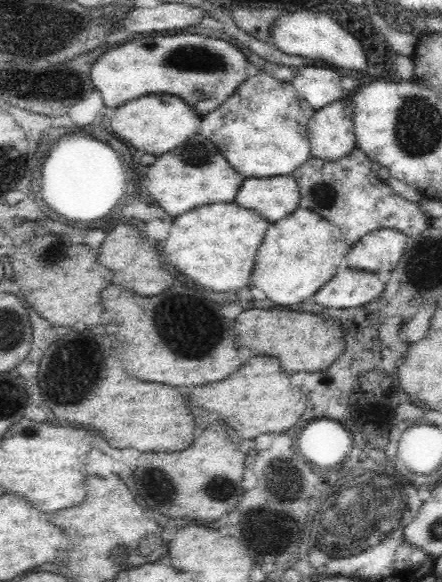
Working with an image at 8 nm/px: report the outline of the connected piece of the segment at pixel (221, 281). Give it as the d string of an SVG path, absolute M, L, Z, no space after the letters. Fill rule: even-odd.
M237 203L207 204L191 209L175 219L165 239L165 259L197 285L213 291L231 291L247 285L257 249L269 223L253 209Z

